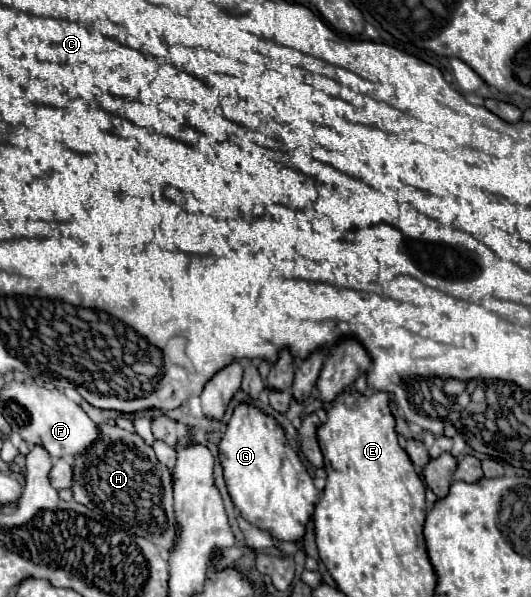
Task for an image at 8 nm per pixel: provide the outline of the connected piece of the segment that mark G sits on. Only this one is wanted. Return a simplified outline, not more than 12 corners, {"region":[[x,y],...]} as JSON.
{"region":[[238,403],[218,459],[246,521],[304,537],[318,489],[272,415]]}

